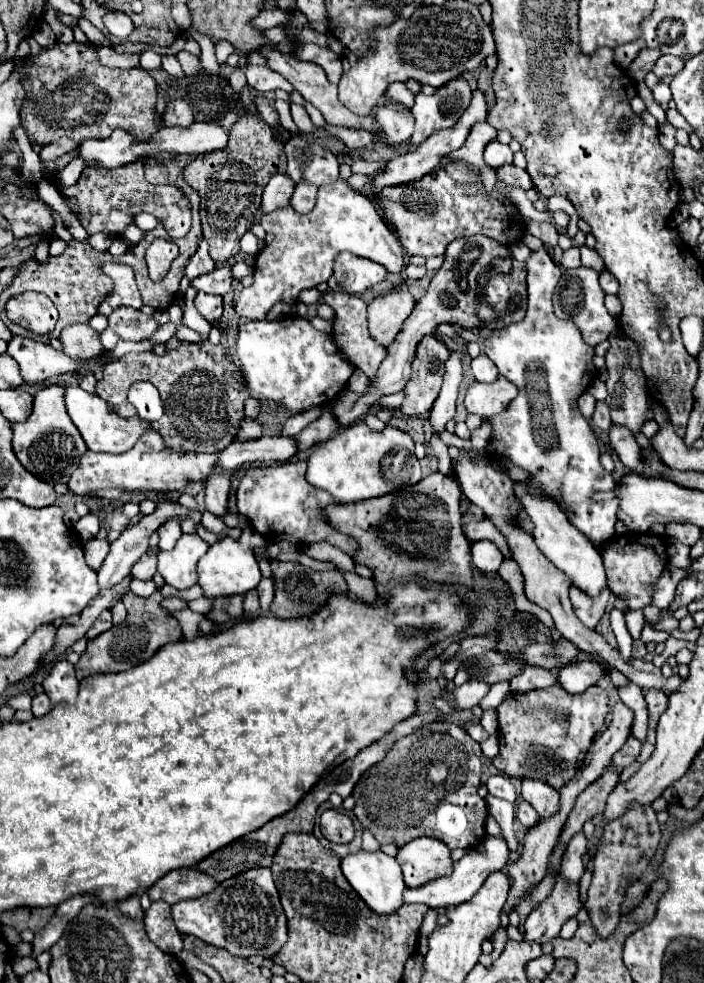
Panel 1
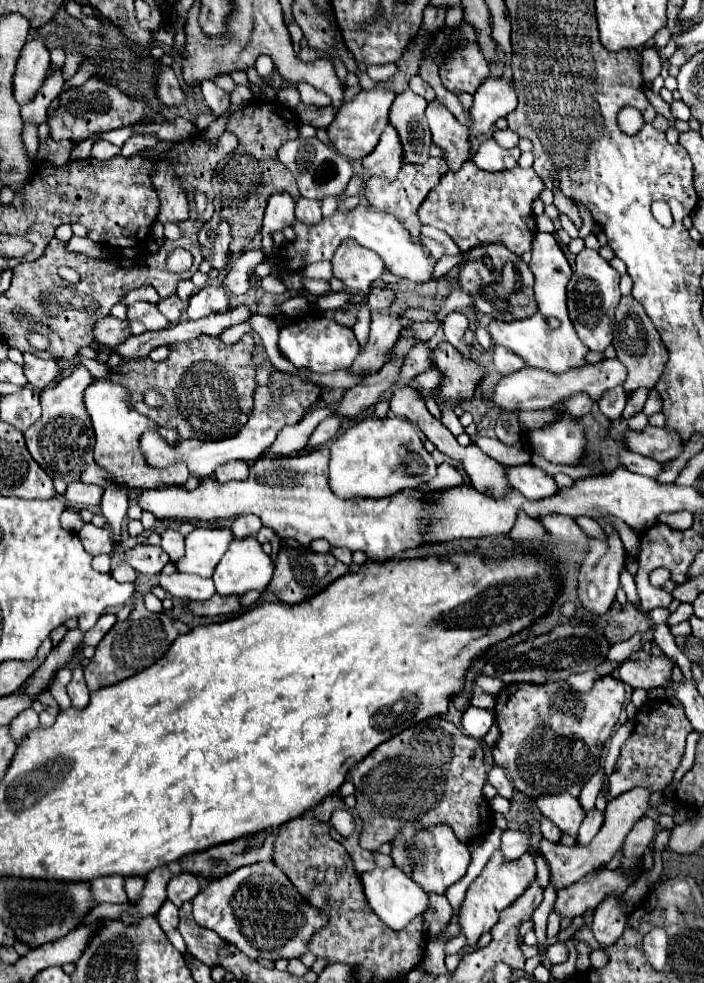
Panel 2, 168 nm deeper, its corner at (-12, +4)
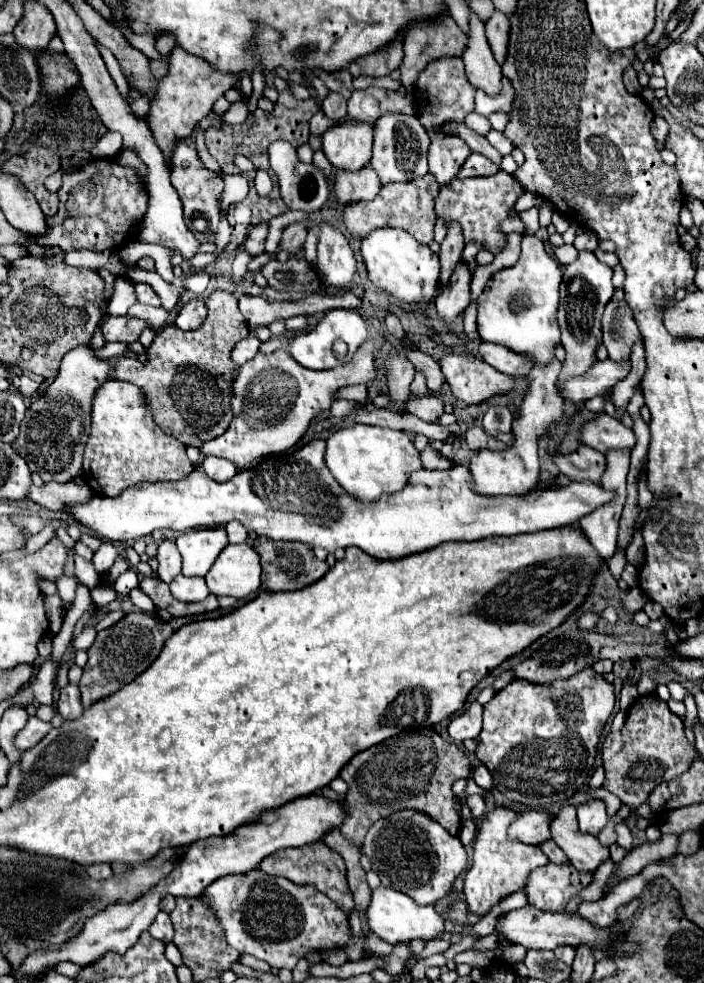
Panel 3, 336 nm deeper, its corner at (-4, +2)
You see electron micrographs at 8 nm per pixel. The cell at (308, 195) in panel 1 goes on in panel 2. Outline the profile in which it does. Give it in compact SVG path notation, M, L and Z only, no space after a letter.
M299 197L297 205L295 205L295 217L299 221L305 221L309 225L315 225L317 221L321 221L321 201L313 201L313 199L305 199Z

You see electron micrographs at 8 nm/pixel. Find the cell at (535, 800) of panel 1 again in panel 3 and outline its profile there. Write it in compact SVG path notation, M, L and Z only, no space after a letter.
M563 807L559 811L551 823L551 835L577 871L595 873L595 869L609 859L609 847L603 847L599 839L579 831L575 807Z

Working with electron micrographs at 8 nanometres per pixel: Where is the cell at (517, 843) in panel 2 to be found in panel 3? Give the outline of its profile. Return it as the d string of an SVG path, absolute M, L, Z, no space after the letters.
M525 811L521 817L509 827L509 839L529 843L529 845L539 845L547 839L551 839L549 825L553 821L553 813L549 811Z

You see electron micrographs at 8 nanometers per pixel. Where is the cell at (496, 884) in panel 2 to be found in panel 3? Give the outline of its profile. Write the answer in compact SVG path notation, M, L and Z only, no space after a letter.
M495 807L493 811L489 811L485 815L485 819L479 827L479 833L475 837L473 865L465 873L465 897L467 897L469 909L475 917L487 915L501 897L521 891L529 871L549 863L549 859L537 845L525 845L521 841L511 841L507 837L507 829L517 817L519 817L519 813L509 807Z

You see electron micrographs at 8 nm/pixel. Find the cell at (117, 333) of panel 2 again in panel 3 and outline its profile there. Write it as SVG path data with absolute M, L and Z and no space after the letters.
M129 315L123 317L107 317L105 325L103 325L103 335L105 341L123 341L123 343L133 343L139 339L139 335L143 333L143 329L147 329L149 323L143 319L135 319Z

